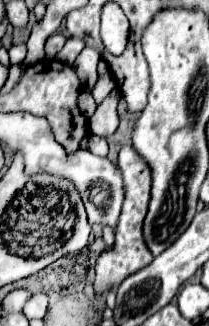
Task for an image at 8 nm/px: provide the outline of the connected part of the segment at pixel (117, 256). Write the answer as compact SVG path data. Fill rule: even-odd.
M124 146L118 154L118 168L124 176L124 184L126 184L126 198L124 198L124 206L122 206L122 214L116 226L116 244L114 248L108 248L100 254L98 264L96 264L96 292L106 294L108 288L116 288L126 276L138 272L140 268L148 266L152 262L152 252L148 250L144 236L142 236L142 222L144 216L148 212L148 202L150 202L150 186L152 186L152 178L150 178L150 168L146 164L146 160L142 156L138 156L138 152L132 146Z

